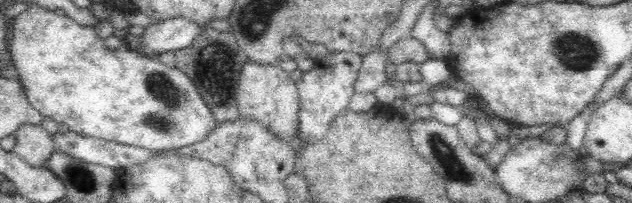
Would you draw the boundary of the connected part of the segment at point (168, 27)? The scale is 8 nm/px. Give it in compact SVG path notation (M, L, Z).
M172 17L164 21L150 23L140 37L140 55L157 59L164 51L178 51L188 47L194 38L206 29L184 19Z

